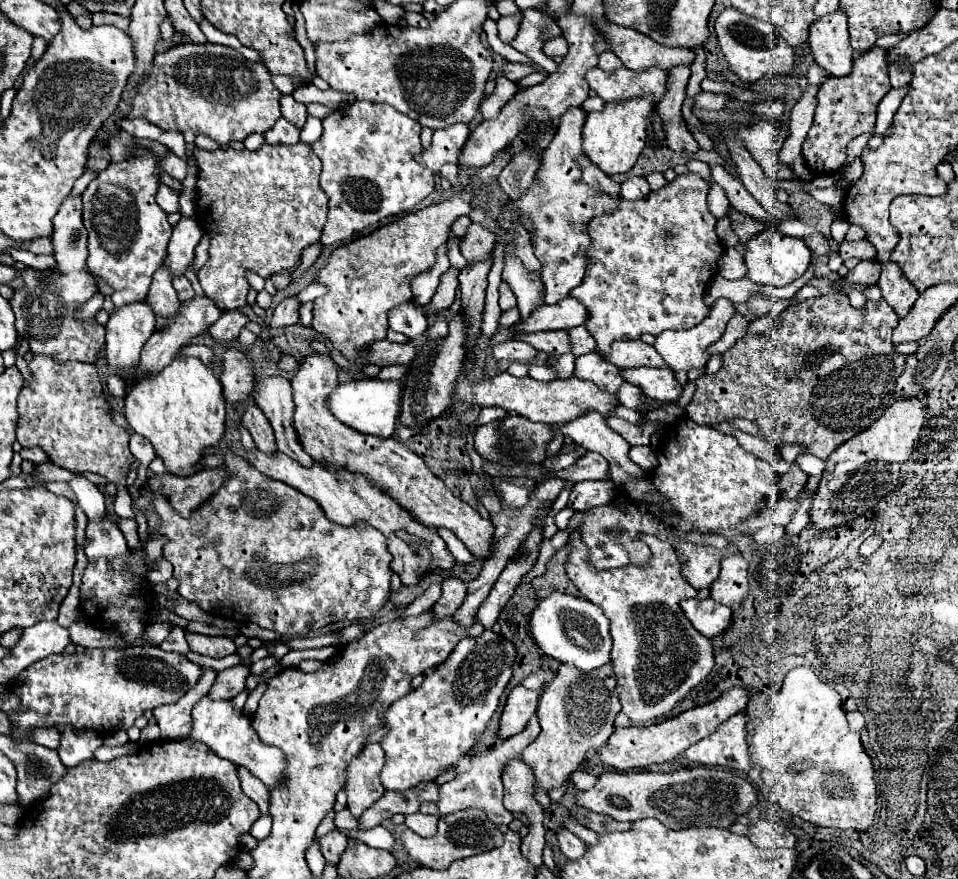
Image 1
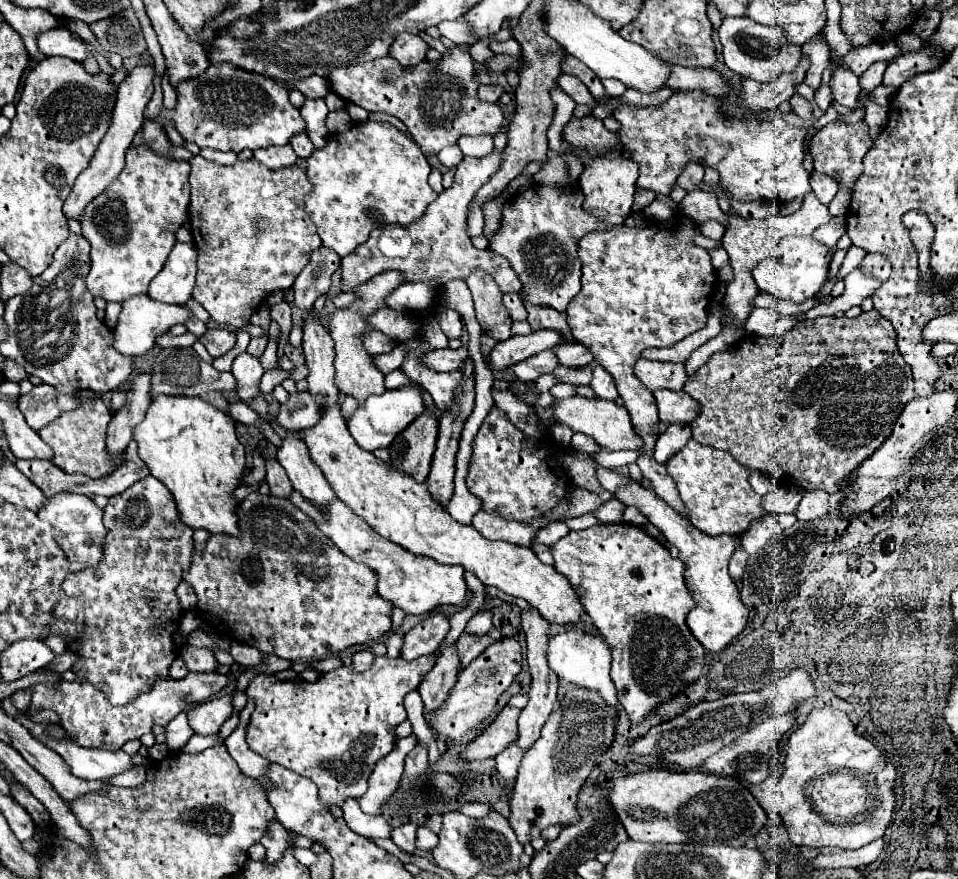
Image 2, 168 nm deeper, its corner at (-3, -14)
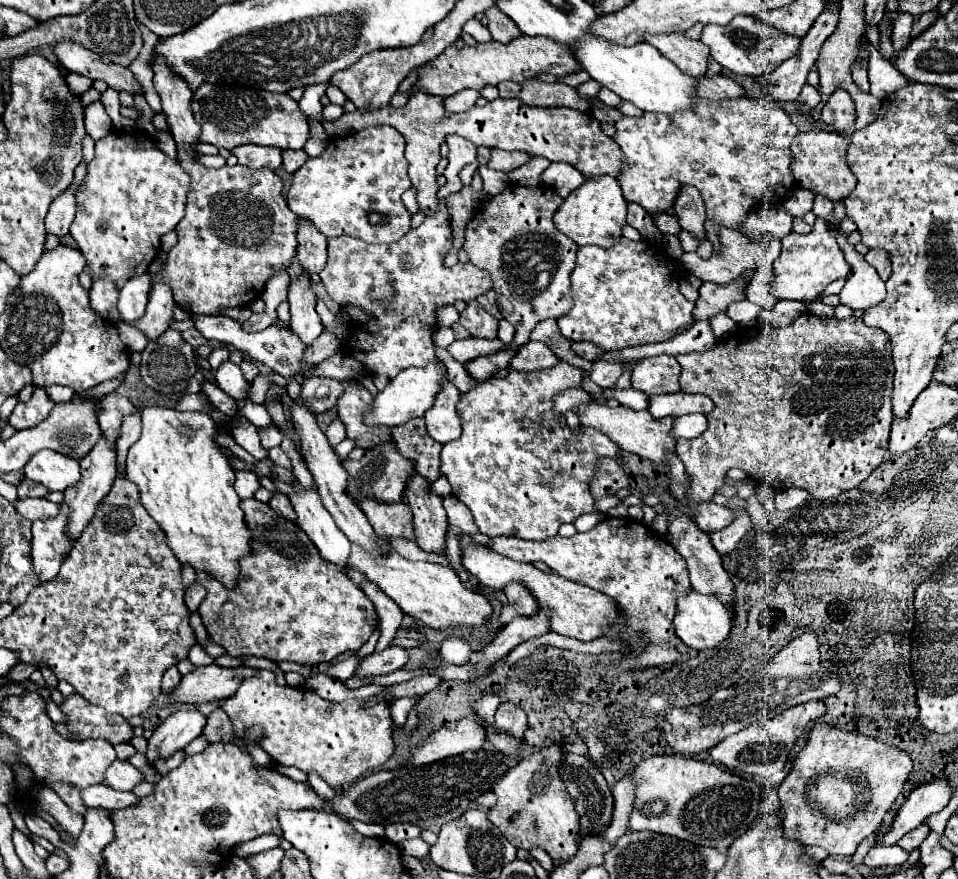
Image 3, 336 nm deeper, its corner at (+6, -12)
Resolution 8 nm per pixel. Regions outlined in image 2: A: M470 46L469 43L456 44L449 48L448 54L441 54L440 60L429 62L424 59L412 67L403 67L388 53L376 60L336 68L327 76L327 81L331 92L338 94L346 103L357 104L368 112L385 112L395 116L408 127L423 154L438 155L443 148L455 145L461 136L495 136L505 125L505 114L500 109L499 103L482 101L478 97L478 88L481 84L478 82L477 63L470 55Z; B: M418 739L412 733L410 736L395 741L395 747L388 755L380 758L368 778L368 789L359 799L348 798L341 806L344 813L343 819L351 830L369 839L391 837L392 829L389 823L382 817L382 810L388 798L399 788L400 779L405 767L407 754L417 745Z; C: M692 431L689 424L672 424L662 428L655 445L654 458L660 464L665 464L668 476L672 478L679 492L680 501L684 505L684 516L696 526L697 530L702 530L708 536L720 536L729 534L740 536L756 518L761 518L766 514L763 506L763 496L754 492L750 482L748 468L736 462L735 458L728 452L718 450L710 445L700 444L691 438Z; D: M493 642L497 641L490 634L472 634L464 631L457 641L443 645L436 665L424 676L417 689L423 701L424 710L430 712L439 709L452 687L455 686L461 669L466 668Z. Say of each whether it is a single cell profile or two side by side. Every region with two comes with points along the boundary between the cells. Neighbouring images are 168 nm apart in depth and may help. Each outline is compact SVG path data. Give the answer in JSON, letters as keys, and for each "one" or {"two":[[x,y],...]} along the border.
{"A":"one","B":{"two":[[357,799],[357,804],[364,812],[369,815],[381,815]]},"C":{"two":[[690,437],[678,450],[664,463]]},"D":{"two":[[457,641],[456,652],[459,655],[459,665],[461,668]]}}

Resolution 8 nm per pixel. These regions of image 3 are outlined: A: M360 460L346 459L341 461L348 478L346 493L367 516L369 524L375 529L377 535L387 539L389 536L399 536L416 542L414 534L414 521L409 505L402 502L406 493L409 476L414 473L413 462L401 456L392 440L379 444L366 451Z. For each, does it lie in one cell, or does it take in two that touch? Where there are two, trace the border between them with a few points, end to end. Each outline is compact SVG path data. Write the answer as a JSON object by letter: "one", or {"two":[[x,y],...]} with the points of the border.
{"A":{"two":[[401,501],[389,504],[366,497],[360,504]]}}

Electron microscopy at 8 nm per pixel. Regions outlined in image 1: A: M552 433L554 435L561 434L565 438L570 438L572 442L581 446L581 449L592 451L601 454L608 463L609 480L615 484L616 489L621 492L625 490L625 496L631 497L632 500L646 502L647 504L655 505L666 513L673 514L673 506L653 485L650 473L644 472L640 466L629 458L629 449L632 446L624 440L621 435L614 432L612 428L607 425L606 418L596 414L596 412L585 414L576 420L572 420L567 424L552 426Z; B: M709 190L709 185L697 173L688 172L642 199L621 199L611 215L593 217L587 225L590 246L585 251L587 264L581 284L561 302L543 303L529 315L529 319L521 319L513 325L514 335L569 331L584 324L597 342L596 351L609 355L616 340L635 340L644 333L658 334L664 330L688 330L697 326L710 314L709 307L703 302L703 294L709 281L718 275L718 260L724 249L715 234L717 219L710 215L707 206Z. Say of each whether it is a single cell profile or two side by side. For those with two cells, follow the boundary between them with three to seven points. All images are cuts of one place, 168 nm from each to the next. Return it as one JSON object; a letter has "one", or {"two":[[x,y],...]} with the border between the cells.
{"A":"one","B":{"two":[[568,297],[573,297],[586,309],[585,324]]}}

